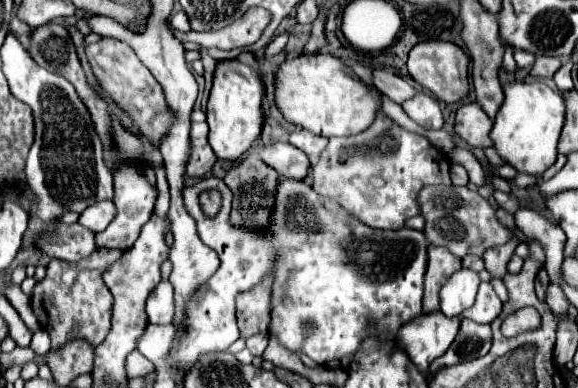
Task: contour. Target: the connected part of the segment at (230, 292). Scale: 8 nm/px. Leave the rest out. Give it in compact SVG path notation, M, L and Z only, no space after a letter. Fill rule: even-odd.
M206 177L182 191L184 191L186 211L194 217L200 239L218 253L222 263L220 263L220 269L210 277L210 281L201 285L186 305L186 324L188 325L186 341L182 341L182 345L174 353L176 363L170 363L172 371L176 371L176 367L194 365L206 353L216 353L216 351L222 353L239 339L234 299L238 293L254 289L268 275L272 275L274 279L270 335L274 335L278 343L288 351L296 353L302 349L310 359L330 369L350 367L352 357L356 355L360 341L366 335L368 319L374 319L378 323L384 321L384 335L392 339L396 337L398 329L404 323L408 323L418 313L422 313L422 285L424 285L426 249L428 249L428 241L422 231L414 231L408 227L396 229L396 231L370 229L356 217L348 215L336 201L330 201L330 197L322 197L320 193L316 193L310 183L284 179L284 177L282 181L278 181L278 191L274 195L276 201L270 213L270 225L262 229L236 227L230 223L232 193L230 193L230 187L218 177ZM204 189L220 189L222 193L222 209L216 219L204 217L200 209L198 193ZM304 323L312 323L312 329L306 335L302 333Z

